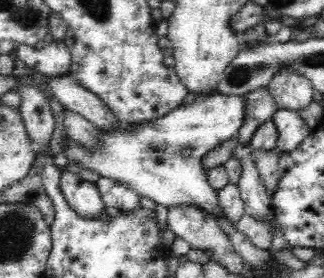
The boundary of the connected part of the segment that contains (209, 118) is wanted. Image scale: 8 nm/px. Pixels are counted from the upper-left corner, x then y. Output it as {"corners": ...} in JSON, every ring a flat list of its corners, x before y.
{"corners":[[213,94,201,100,182,105,169,112,169,115,161,116,161,119,153,119,151,123,131,127,125,133,105,133,101,139,99,151,88,151,74,143,71,137,65,137,69,141,67,157,69,161,77,161,79,165,97,171,105,178,117,180,123,187,133,189,141,198,145,197,156,205,163,205,167,209,179,206,193,206,213,216,215,220,225,218,219,204,217,190,211,188,207,174,203,168,203,157,209,151,216,149,226,140,236,137,245,121,246,103,243,95]]}

